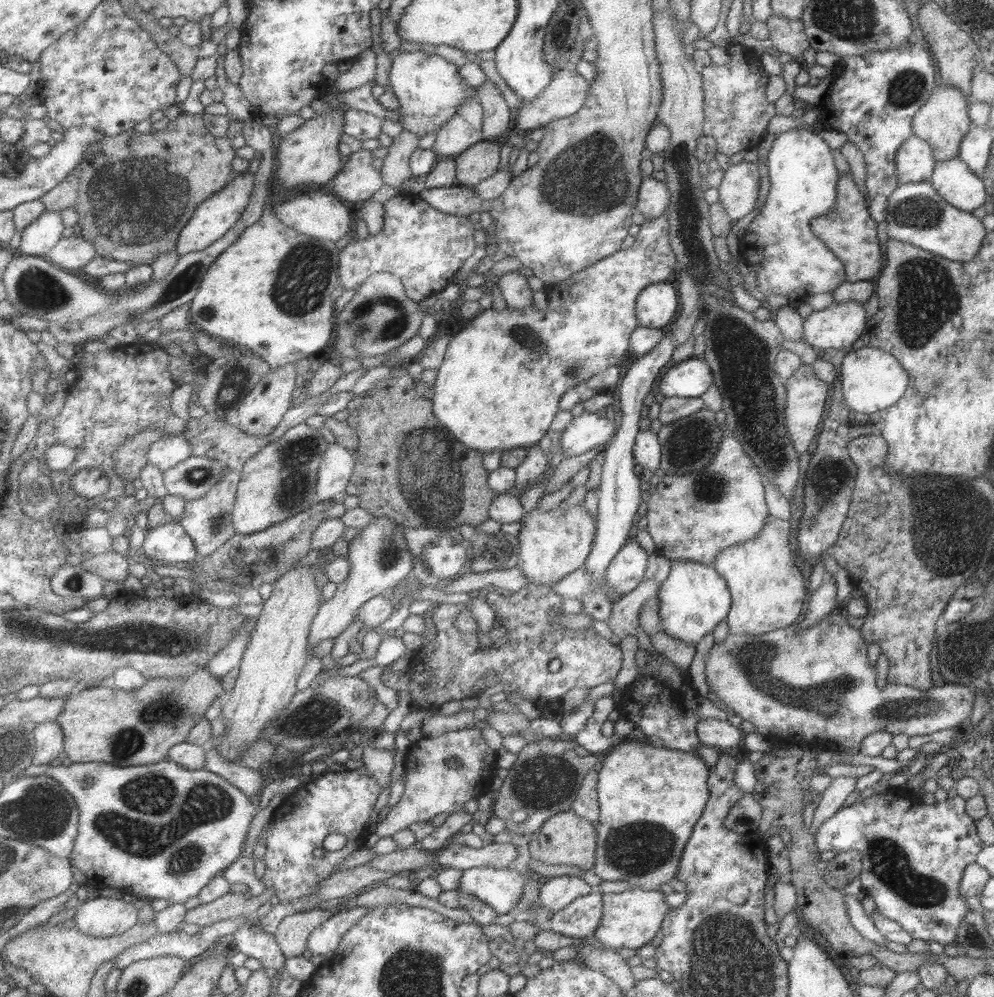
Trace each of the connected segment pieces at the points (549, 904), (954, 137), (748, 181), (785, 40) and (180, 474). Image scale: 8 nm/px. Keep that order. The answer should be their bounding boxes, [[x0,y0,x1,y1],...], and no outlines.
[[538,876,594,913],[913,85,973,162],[718,162,760,221],[767,14,810,60],[166,455,229,503]]

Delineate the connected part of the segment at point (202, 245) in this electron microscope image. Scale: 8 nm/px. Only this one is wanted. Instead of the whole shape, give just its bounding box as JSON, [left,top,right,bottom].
[178,171,257,256]

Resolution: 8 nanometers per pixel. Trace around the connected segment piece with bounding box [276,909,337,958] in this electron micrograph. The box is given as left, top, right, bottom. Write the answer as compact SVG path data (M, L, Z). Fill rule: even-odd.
M321 909L302 913L289 911L276 933L286 956L288 958L302 956L309 949L312 933L336 914L336 910Z

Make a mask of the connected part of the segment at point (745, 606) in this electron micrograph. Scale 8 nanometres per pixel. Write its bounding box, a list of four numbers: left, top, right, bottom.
[713,514,808,636]

